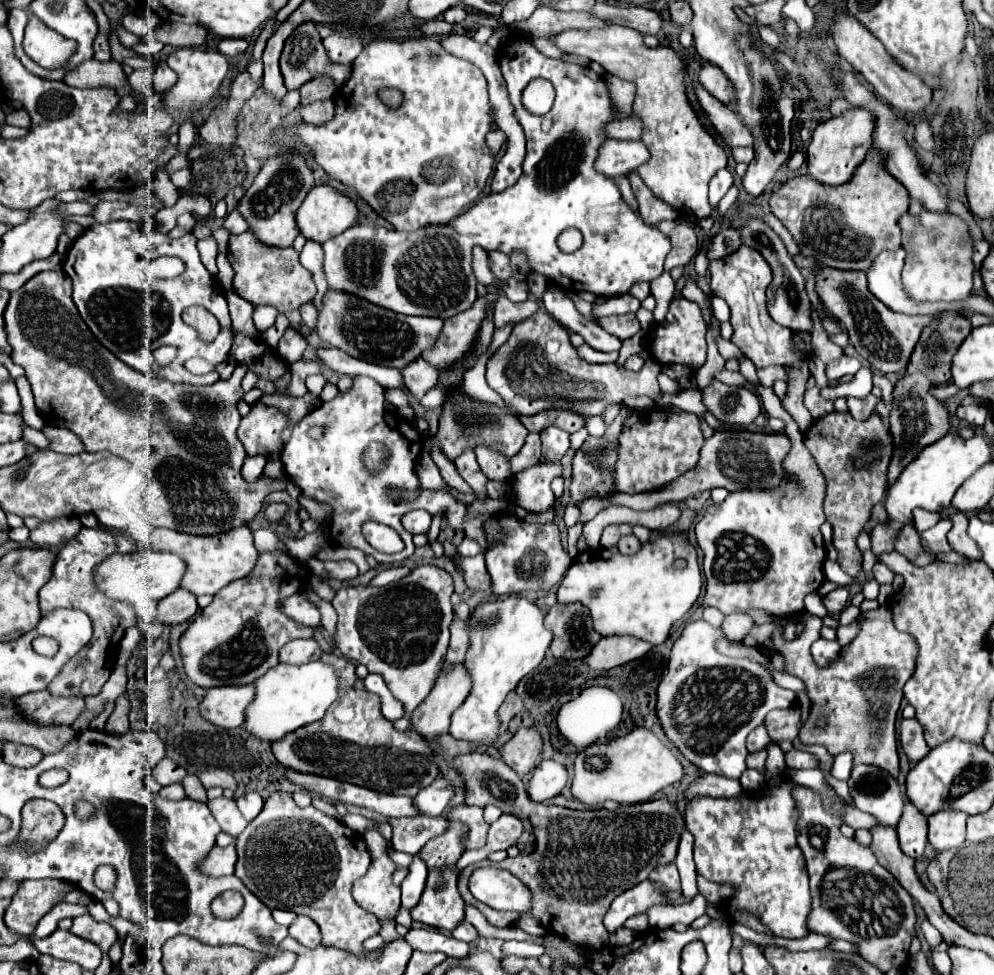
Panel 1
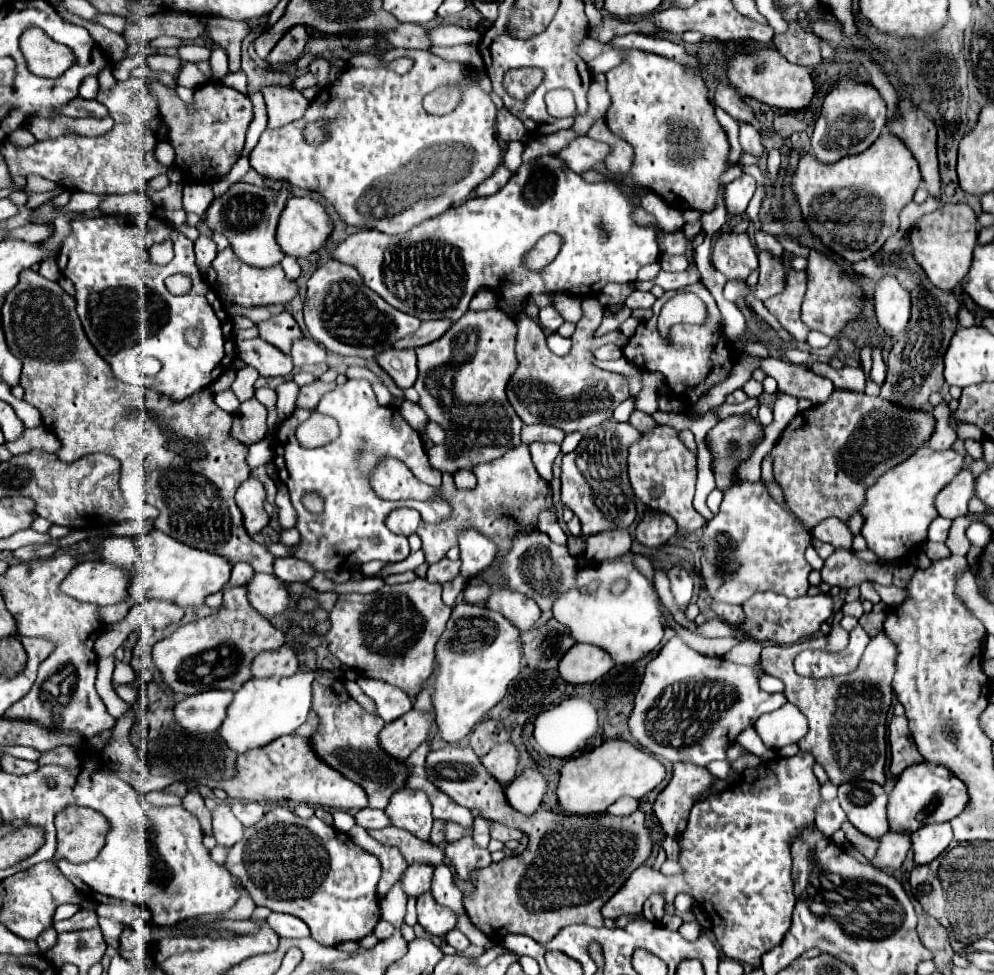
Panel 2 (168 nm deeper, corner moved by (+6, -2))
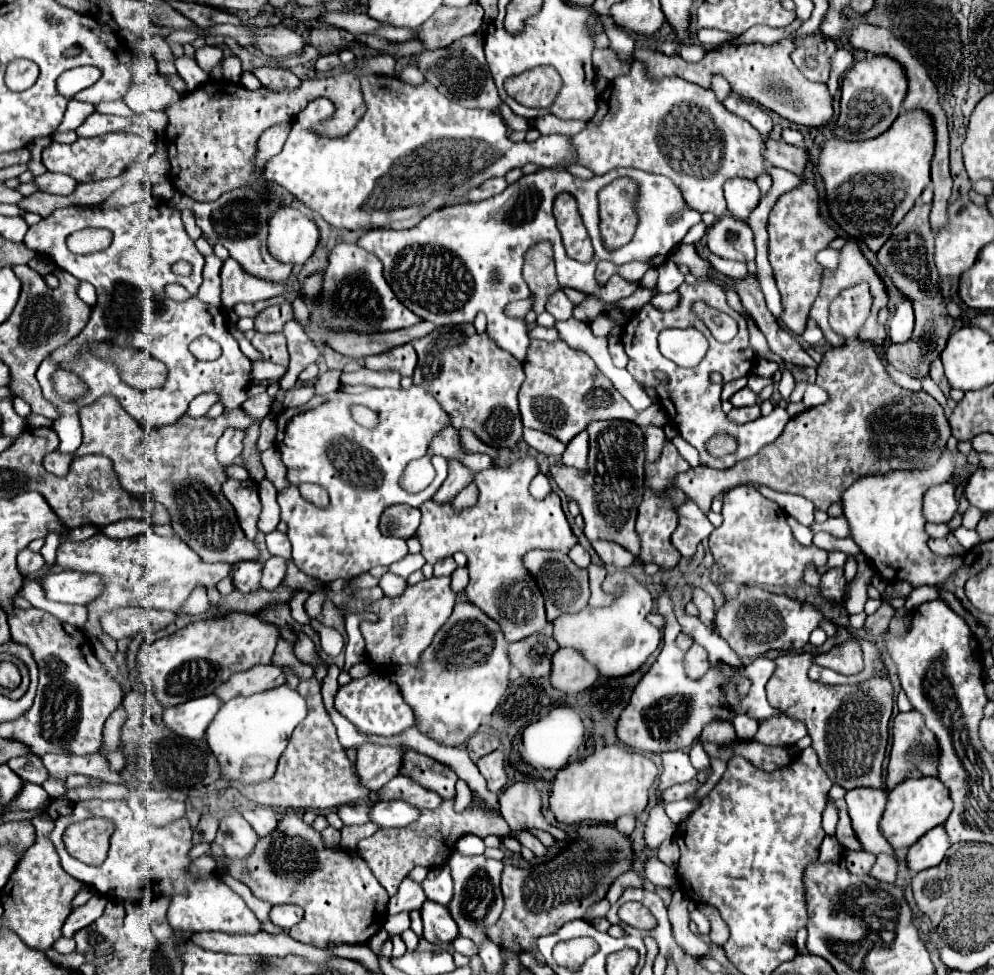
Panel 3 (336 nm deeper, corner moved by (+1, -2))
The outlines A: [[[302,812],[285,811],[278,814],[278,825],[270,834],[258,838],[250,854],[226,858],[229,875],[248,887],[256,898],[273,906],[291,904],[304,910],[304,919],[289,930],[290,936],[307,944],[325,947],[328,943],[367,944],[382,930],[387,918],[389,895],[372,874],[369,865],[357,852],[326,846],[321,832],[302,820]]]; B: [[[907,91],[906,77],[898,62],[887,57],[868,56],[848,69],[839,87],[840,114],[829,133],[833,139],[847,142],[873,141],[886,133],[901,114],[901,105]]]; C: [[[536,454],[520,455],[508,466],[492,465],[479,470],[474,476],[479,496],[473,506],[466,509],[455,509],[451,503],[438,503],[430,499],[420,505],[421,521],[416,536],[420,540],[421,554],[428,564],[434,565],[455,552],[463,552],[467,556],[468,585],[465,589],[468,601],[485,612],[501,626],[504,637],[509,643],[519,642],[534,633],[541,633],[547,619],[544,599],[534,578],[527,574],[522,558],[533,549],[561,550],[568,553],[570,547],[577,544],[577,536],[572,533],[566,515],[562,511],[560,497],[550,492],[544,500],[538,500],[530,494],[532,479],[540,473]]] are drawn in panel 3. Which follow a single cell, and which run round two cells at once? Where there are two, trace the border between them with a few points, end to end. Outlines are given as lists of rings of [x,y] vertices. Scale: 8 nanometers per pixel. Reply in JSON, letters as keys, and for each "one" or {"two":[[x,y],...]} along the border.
{"A":"one","B":"one","C":"one"}

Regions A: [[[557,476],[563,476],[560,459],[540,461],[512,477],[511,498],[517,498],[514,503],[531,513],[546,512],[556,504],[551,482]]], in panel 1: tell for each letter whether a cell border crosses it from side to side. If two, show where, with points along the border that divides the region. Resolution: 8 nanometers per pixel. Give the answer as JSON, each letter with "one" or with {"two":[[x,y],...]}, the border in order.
{"A":"one"}

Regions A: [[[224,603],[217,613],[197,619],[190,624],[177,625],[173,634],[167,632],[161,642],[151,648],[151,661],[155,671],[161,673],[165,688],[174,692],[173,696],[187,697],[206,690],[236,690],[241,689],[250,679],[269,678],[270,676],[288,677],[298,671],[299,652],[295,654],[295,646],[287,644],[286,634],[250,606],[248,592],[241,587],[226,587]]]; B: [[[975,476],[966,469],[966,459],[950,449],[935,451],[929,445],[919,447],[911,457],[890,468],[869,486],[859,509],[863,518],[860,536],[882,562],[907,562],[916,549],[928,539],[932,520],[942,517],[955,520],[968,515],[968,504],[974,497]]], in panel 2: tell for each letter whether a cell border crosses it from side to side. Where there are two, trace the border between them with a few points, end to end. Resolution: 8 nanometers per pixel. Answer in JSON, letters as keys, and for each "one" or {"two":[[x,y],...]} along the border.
{"A":{"two":[[286,644],[281,645],[277,649],[262,651],[251,662],[250,675],[252,678]]},"B":{"two":[[965,466],[934,498],[933,504],[938,516]]}}

